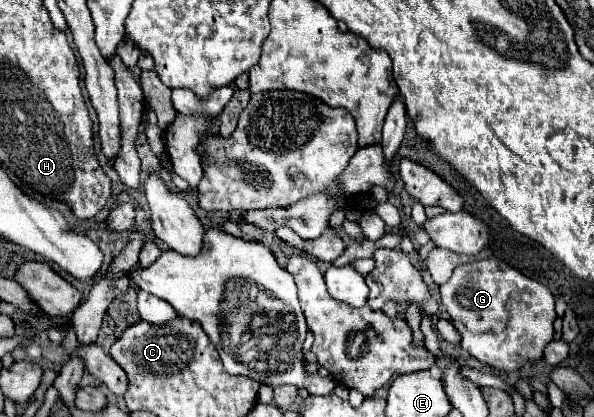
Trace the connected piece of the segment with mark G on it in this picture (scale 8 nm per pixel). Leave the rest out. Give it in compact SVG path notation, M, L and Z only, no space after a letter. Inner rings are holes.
M495 256L459 264L439 292L461 334L461 348L495 372L515 372L523 362L541 360L545 346L553 340L553 320L557 318L553 294Z

